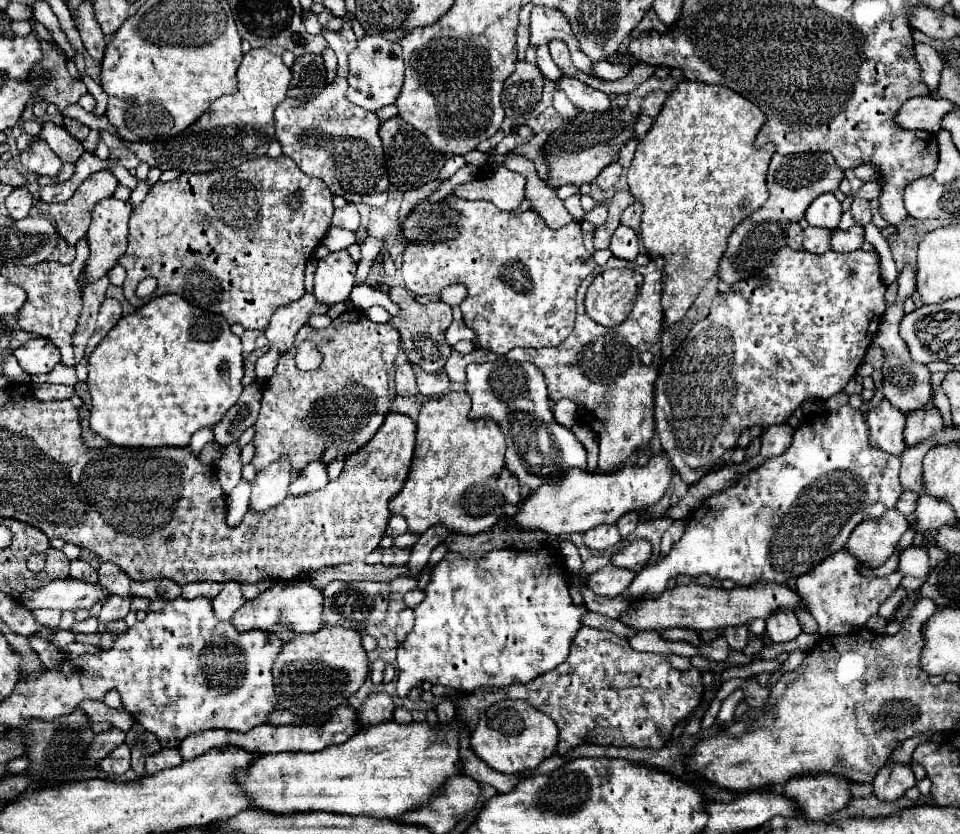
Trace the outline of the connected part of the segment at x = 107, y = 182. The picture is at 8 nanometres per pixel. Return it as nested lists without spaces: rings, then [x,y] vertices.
[[[109,170],[93,172],[87,180],[81,182],[81,186],[75,190],[75,194],[63,202],[63,204],[45,204],[39,202],[39,208],[43,214],[47,214],[51,220],[55,220],[59,234],[69,244],[77,244],[91,222],[93,206],[107,196],[113,196],[117,188],[117,178]]]

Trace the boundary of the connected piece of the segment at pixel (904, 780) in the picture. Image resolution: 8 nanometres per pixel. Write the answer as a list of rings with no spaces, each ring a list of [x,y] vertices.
[[[887,762],[873,780],[873,794],[883,802],[899,800],[909,788],[917,784],[909,764]]]

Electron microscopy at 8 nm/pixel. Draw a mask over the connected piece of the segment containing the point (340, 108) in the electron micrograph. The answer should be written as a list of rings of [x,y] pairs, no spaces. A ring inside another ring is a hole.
[[[343,20],[339,32],[323,32],[329,46],[335,50],[339,60],[337,80],[329,84],[311,102],[297,102],[285,98],[275,110],[275,138],[281,142],[283,154],[289,156],[305,174],[315,176],[325,182],[325,186],[335,194],[343,196],[347,202],[363,202],[369,206],[383,206],[387,202],[387,168],[385,154],[379,138],[381,120],[359,106],[353,106],[347,98],[347,56],[357,46],[357,36],[351,24]]]

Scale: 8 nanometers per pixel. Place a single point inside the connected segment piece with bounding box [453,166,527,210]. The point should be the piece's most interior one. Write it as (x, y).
(504, 188)

